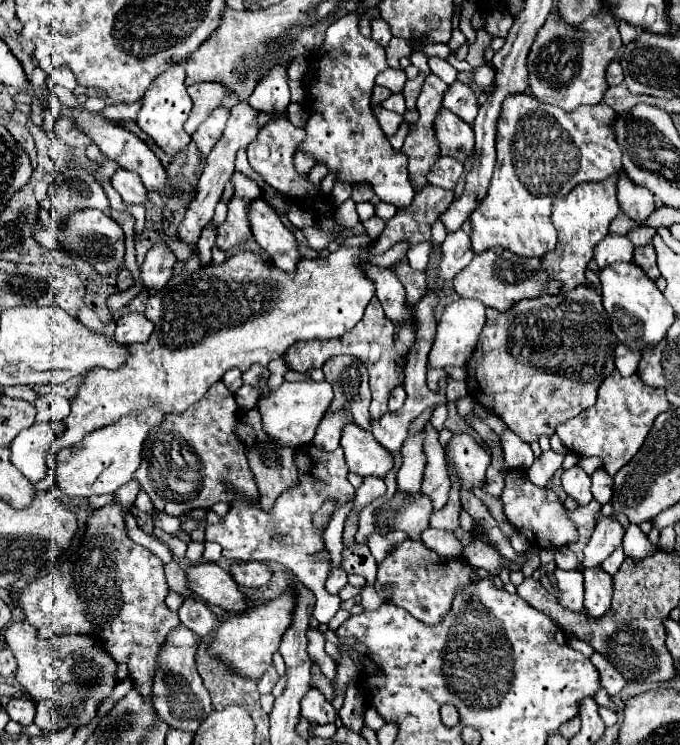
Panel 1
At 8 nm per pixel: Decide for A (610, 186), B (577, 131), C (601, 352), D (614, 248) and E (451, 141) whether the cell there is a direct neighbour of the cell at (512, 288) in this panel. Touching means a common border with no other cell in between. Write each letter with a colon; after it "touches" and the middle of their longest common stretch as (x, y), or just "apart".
A: touches (551, 276)
B: touches (510, 252)
C: touches (521, 300)
D: apart
E: apart

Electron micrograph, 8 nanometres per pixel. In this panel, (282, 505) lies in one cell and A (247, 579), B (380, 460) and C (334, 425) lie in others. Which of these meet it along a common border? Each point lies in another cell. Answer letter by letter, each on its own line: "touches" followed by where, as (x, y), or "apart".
A: touches (251, 561)
B: touches (344, 457)
C: touches (322, 449)

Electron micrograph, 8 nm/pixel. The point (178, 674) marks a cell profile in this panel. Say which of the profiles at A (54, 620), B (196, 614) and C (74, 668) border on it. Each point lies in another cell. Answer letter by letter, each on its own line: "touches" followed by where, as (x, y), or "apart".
A: touches (155, 661)
B: touches (191, 631)
C: apart

